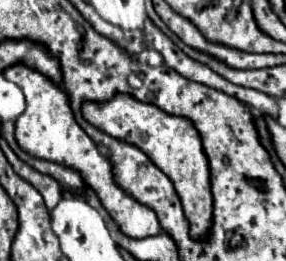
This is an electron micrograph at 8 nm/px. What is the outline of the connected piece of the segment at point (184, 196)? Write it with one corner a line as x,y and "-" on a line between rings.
117,93
113,99
95,103
95,101
83,101
81,105
83,117
101,129
103,133
127,141
135,147
139,147
143,153
151,157
151,161
173,181
177,195
183,203
185,217
189,221
189,235
191,239
205,239
213,225
213,197
211,197
211,185
209,185
209,163
207,155
203,151
203,143
199,139
199,131
195,131
195,125
189,119
167,115
159,107
151,103
141,103
135,97
127,93

